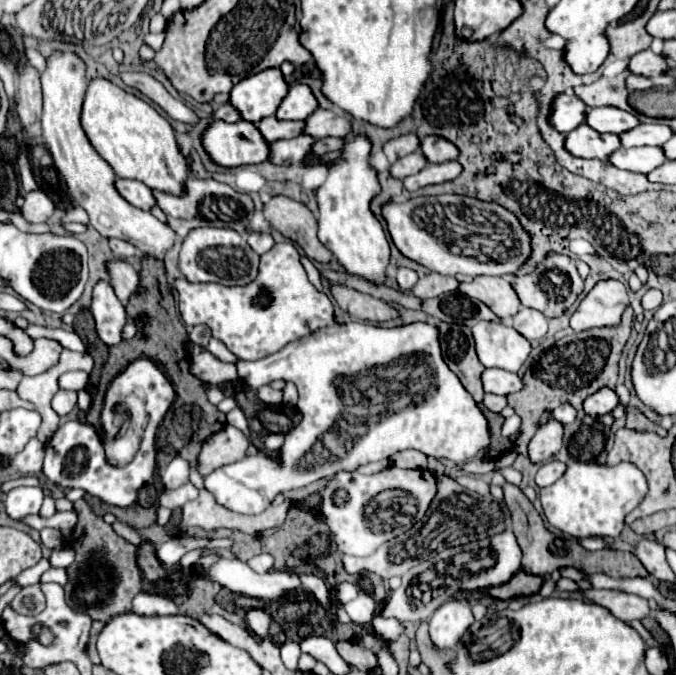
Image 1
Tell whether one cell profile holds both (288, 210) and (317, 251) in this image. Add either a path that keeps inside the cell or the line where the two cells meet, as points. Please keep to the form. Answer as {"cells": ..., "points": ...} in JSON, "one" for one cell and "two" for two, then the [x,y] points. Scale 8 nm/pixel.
{"cells":"one","points":[[307,229]]}

